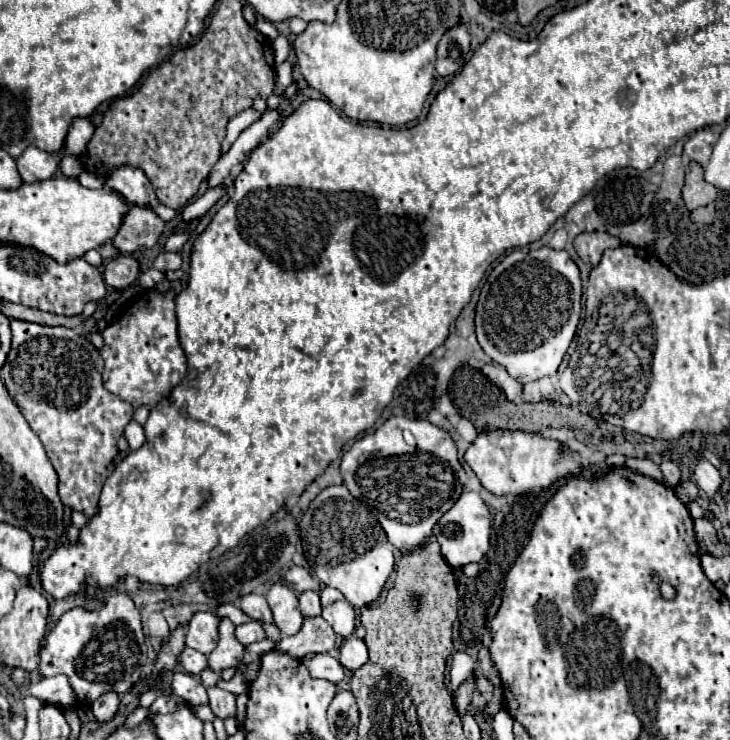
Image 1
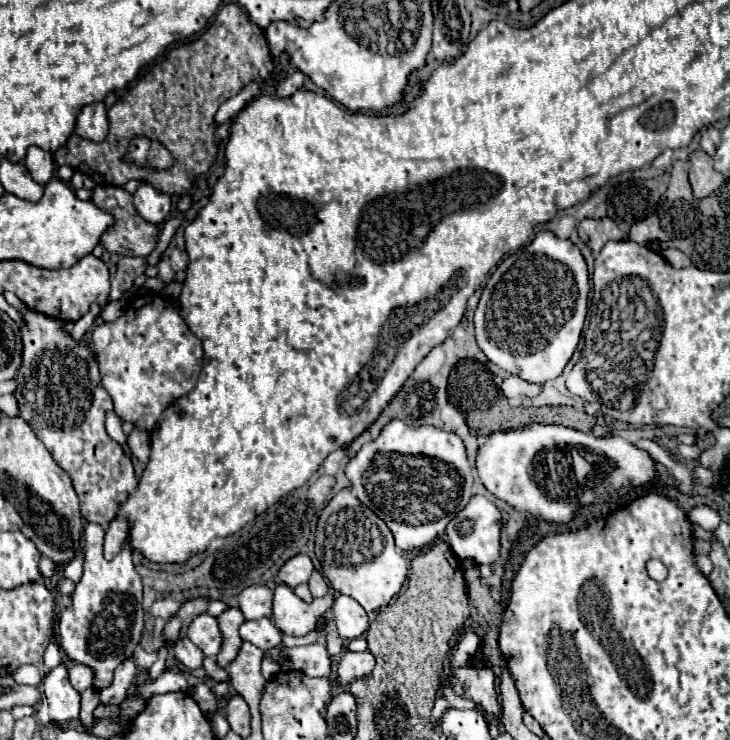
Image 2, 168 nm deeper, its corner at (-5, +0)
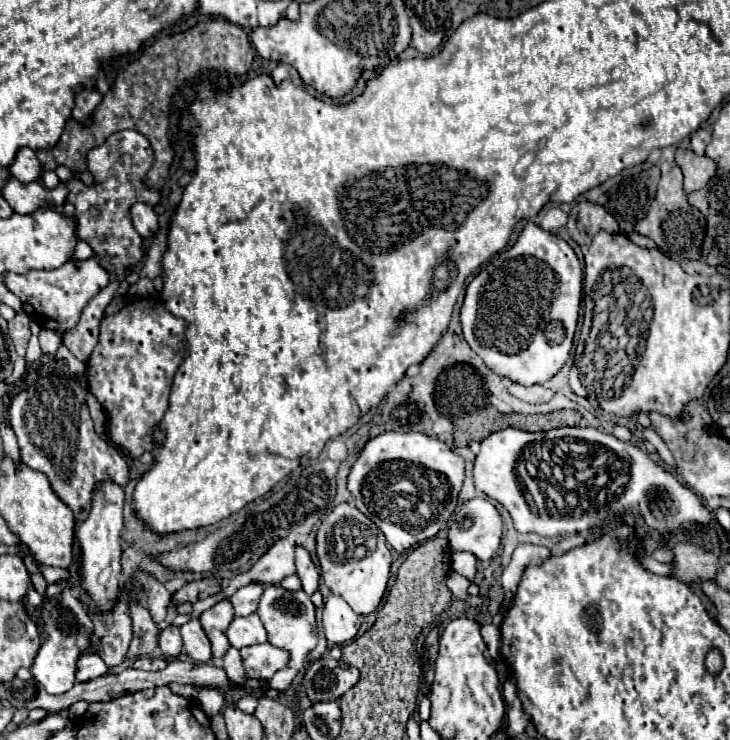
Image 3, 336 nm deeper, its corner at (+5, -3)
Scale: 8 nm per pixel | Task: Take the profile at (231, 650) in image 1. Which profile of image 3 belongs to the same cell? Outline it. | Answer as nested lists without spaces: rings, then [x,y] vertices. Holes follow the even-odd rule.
[[[228,599],[218,601],[214,607],[206,609],[200,615],[200,623],[202,623],[202,629],[206,631],[206,635],[212,643],[214,657],[224,657],[226,649],[230,647],[230,643],[226,639],[226,629],[228,629],[232,619],[234,619],[234,609],[232,609]]]

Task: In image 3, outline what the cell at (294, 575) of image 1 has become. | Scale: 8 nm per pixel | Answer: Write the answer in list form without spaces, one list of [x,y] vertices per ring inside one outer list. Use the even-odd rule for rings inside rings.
[[[280,539],[274,545],[268,547],[268,551],[246,571],[236,575],[218,595],[200,599],[192,605],[192,611],[188,615],[172,615],[174,619],[170,619],[170,625],[184,625],[188,623],[192,617],[200,617],[202,611],[206,611],[208,607],[212,607],[216,601],[230,597],[234,591],[238,591],[244,585],[250,583],[262,583],[262,585],[278,585],[286,575],[296,573],[294,567],[294,545],[288,543],[288,539]]]

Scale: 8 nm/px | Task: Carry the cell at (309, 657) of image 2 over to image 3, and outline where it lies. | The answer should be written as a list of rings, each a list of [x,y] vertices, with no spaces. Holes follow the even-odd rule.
[[[270,643],[242,647],[240,655],[246,675],[256,679],[272,679],[272,675],[278,669],[284,669],[288,663],[288,653],[284,649],[272,647]]]

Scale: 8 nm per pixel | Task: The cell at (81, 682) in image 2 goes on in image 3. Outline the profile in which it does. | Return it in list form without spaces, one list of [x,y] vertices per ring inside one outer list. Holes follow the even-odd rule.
[[[84,653],[78,659],[76,681],[90,681],[90,679],[96,679],[104,673],[108,673],[108,667],[106,667],[106,663],[102,661],[102,657],[98,653]]]

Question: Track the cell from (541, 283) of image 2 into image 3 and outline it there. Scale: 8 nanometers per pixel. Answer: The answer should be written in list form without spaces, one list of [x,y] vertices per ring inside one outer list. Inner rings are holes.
[[[528,221],[522,229],[522,233],[518,235],[516,243],[498,253],[466,287],[466,297],[464,297],[464,303],[460,307],[460,317],[462,317],[462,329],[464,329],[464,337],[468,341],[468,345],[472,347],[472,351],[476,355],[482,357],[482,361],[486,363],[486,367],[490,371],[494,371],[496,375],[502,375],[502,377],[508,377],[512,379],[514,383],[520,383],[520,385],[542,385],[546,383],[550,377],[554,377],[562,367],[564,363],[568,361],[568,355],[570,355],[570,349],[572,349],[572,339],[574,339],[574,333],[576,333],[576,323],[578,323],[578,311],[580,311],[580,299],[582,299],[582,267],[580,267],[580,261],[574,253],[574,249],[558,235],[550,233],[550,231],[544,231],[540,229],[536,223]]]

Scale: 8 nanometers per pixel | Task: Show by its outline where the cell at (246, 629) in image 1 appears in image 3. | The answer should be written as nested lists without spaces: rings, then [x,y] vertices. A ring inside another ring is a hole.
[[[252,613],[246,617],[234,617],[226,635],[228,635],[230,645],[236,649],[256,645],[256,643],[266,643],[266,629],[258,613]]]

